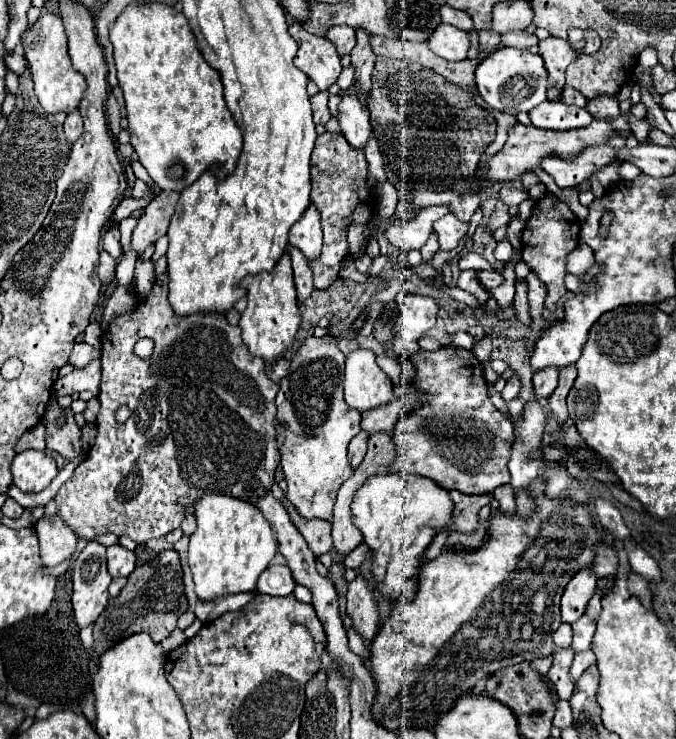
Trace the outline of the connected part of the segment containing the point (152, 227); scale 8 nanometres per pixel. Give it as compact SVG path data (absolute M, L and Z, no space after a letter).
M160 192L148 206L144 216L138 220L134 232L132 232L132 248L138 254L146 250L146 246L154 244L160 236L166 234L170 216L174 212L174 206L178 202L178 192Z

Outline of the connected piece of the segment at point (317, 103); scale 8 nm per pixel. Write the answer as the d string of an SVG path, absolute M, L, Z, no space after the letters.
M318 92L318 94L314 94L310 98L312 112L314 112L314 122L316 124L326 124L332 118L330 108L328 108L328 96L330 96L328 92Z

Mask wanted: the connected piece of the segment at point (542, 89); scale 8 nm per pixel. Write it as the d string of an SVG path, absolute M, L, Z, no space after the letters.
M500 48L478 64L476 84L480 88L480 96L488 106L516 116L518 112L530 112L546 100L548 76L540 54L530 54L528 50L518 48Z

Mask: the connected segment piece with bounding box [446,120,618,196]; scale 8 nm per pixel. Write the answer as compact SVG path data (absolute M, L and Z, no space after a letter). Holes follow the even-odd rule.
M592 120L590 126L578 128L578 130L566 130L566 132L554 132L554 130L540 130L536 126L522 126L516 124L510 132L508 132L508 140L504 144L504 148L500 152L496 152L494 156L488 158L486 168L476 168L474 174L466 176L466 178L458 178L452 186L446 186L446 190L456 192L460 196L466 194L478 194L484 188L490 188L496 182L510 182L520 178L526 172L534 172L534 168L540 168L540 164L544 162L544 158L548 156L560 156L562 160L567 162L572 161L575 157L584 150L590 148L592 144L608 144L612 136L616 136L618 132L612 128L612 124L602 122L602 120ZM478 172L484 172L482 178L478 178Z

